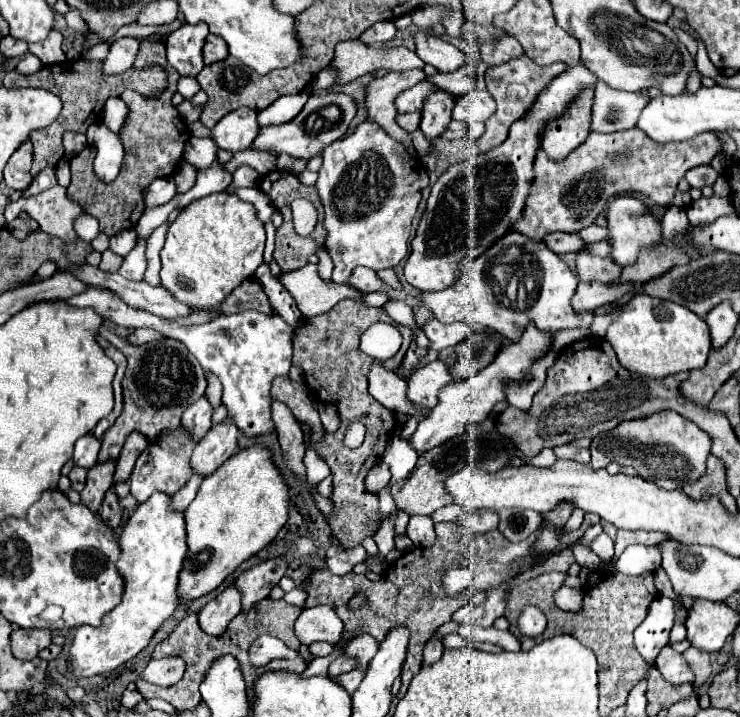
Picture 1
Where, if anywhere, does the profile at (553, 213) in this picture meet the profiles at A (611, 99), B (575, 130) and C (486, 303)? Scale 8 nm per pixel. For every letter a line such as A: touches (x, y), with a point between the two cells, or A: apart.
A: touches (613, 132)
B: touches (567, 155)
C: touches (526, 236)

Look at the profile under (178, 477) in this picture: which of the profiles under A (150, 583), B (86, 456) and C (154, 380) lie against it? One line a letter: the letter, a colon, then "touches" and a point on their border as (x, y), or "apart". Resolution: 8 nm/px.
A: touches (153, 493)
B: apart
C: touches (166, 433)

